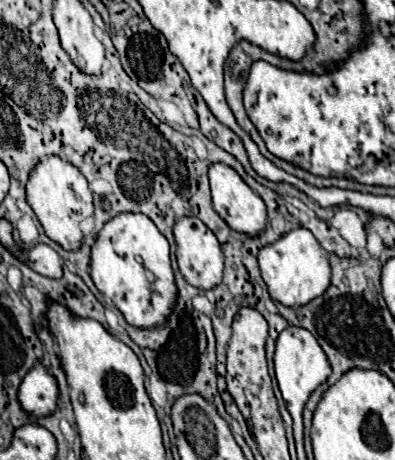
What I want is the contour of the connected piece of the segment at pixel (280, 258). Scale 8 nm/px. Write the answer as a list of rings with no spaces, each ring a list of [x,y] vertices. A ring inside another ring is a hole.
[[[304,227],[292,229],[280,241],[260,249],[258,265],[260,265],[262,279],[268,287],[270,297],[286,307],[308,305],[312,299],[320,297],[330,285],[328,257],[324,253],[322,245],[316,241],[316,237]]]

